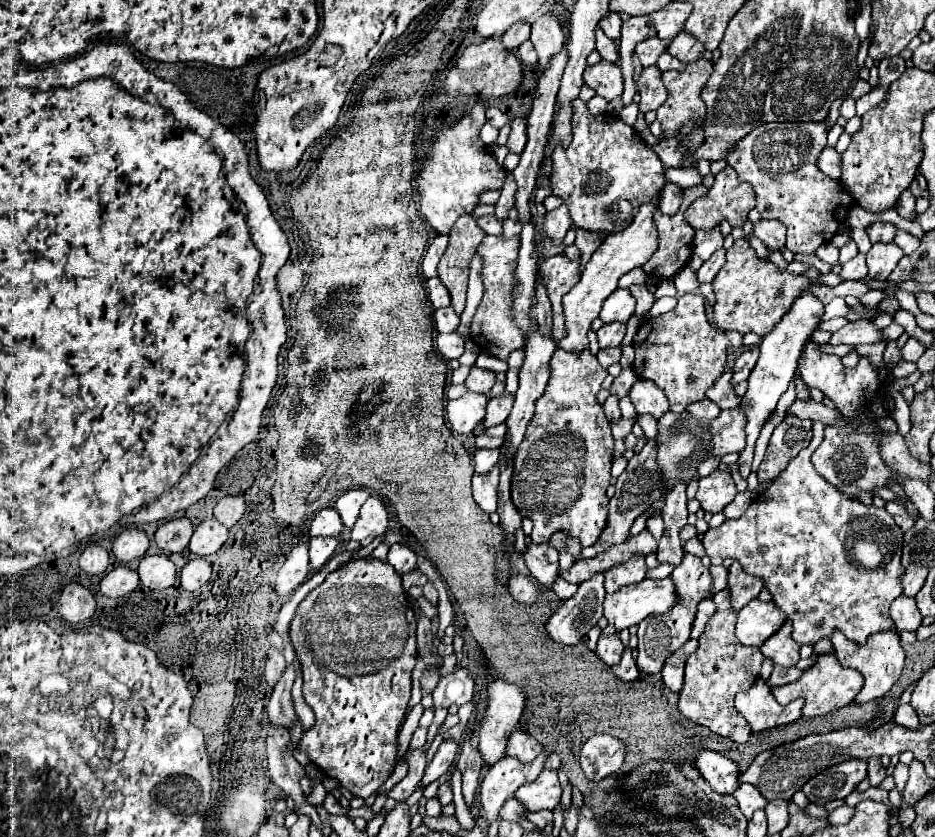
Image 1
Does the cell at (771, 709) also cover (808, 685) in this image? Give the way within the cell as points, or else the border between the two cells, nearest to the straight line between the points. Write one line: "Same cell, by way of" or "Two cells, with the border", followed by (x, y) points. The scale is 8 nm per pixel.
Two cells, with the border (771, 687), (774, 697), (780, 705), (786, 706), (796, 699), (803, 698), (805, 702), (802, 709), (803, 716)

